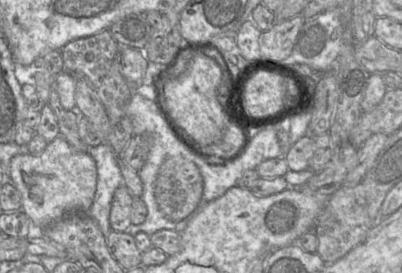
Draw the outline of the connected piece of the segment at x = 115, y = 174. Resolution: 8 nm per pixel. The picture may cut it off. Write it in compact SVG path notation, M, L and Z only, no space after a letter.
M102 144L89 147L88 154L95 160L97 167L97 185L89 215L94 218L104 236L111 231L109 216L116 190L124 184L119 160L111 146Z

